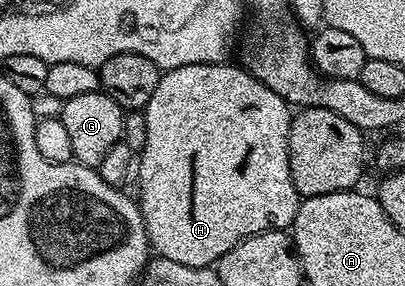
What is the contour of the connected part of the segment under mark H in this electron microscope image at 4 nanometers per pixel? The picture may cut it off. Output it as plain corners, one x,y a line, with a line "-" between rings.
228,63
214,65
190,65
166,70
160,76
157,88
153,91
146,109
142,110
146,124
145,147
137,153
137,177
139,173
139,193
137,200
139,210
145,223
147,239
151,248
159,257
173,259
173,263
185,263
185,267
201,267
206,269
214,266
216,261
225,255
237,243
249,239
258,233
266,233
268,229
290,230
295,223
295,216
299,210
300,196
293,183
293,175
289,171
289,127
293,116
292,106
288,105
277,91
265,87
246,68
238,69

